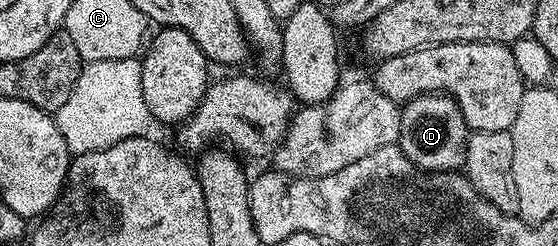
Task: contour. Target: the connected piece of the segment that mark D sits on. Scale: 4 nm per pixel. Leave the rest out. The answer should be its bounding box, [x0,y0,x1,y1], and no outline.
[399,94,470,171]

